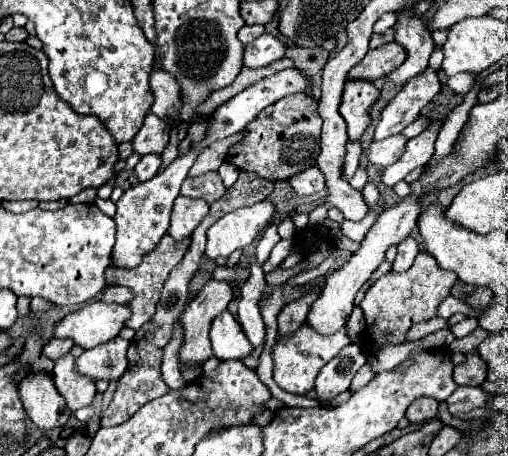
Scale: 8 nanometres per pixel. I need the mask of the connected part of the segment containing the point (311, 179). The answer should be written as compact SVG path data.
M312 166L312 168L292 176L290 184L298 194L316 194L316 192L324 190L324 174L316 166Z

